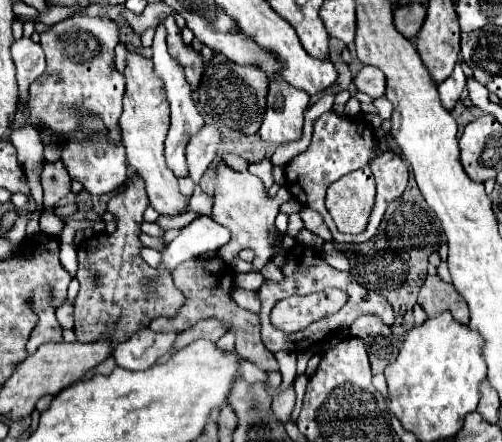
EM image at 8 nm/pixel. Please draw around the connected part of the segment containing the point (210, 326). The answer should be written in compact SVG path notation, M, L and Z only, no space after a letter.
M203 319L203 321L199 321L197 325L181 331L181 333L177 335L175 343L173 343L173 349L177 351L177 349L181 349L181 347L185 347L185 345L197 341L197 339L209 339L209 341L215 343L215 341L217 341L219 337L223 337L223 335L225 335L225 327L221 325L219 319Z

